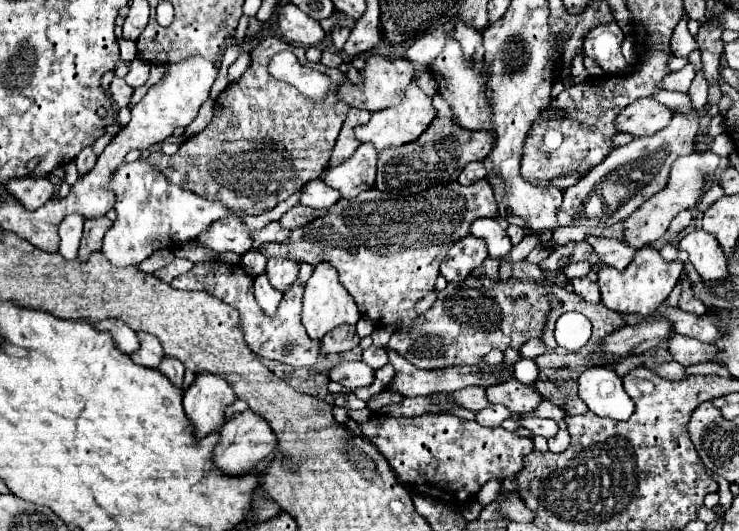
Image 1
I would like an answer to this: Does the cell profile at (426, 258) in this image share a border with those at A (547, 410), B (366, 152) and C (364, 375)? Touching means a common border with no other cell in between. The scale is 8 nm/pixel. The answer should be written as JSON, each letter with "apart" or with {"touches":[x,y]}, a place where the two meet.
{"A":"apart","B":{"touches":[357,195]},"C":"apart"}

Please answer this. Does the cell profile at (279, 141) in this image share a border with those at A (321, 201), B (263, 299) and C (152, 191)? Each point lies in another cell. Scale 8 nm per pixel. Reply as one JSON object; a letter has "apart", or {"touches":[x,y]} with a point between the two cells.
{"A":{"touches":[309,181]},"B":"apart","C":{"touches":[187,189]}}

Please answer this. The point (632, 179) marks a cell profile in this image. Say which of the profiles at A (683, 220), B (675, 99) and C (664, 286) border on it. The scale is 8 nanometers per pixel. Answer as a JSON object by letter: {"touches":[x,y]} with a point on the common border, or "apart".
{"A":"apart","B":{"touches":[681,109]},"C":"apart"}

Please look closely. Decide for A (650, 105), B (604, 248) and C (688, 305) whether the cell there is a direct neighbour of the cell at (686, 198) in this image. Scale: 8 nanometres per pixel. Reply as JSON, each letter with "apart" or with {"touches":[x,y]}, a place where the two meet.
{"A":"apart","B":{"touches":[628,245]},"C":"apart"}

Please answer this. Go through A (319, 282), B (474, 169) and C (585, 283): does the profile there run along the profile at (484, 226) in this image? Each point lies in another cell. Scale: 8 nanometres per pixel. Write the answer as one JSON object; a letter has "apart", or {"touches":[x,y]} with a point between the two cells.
{"A":"apart","B":"apart","C":"apart"}

